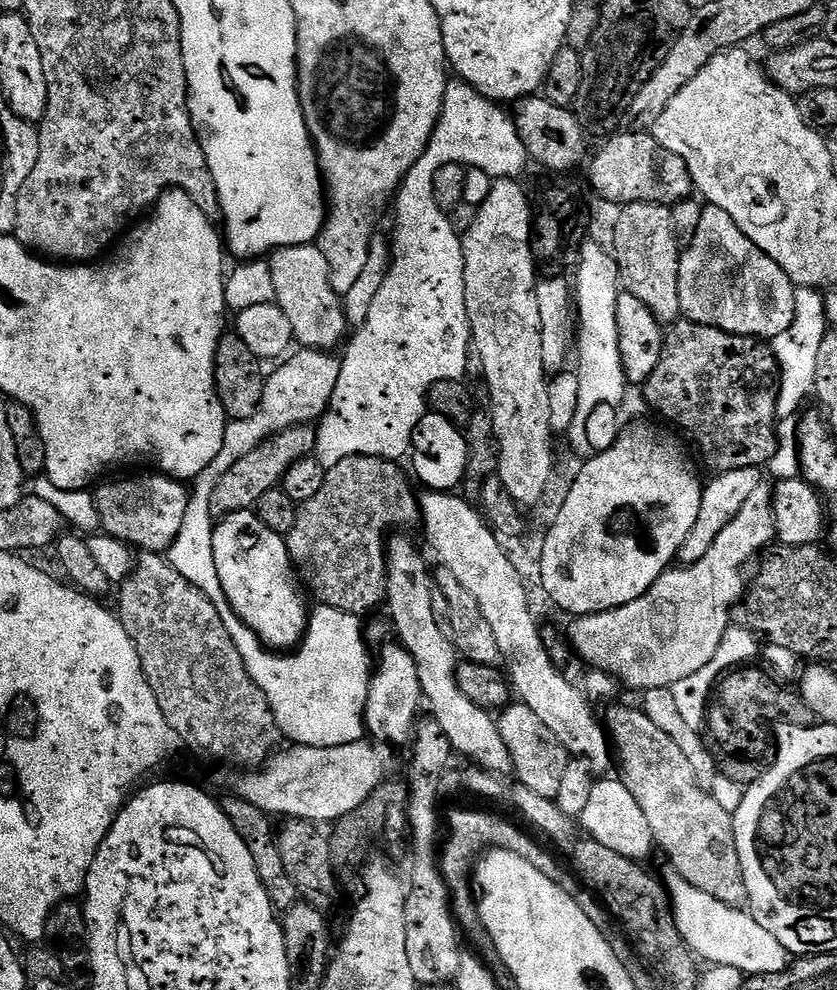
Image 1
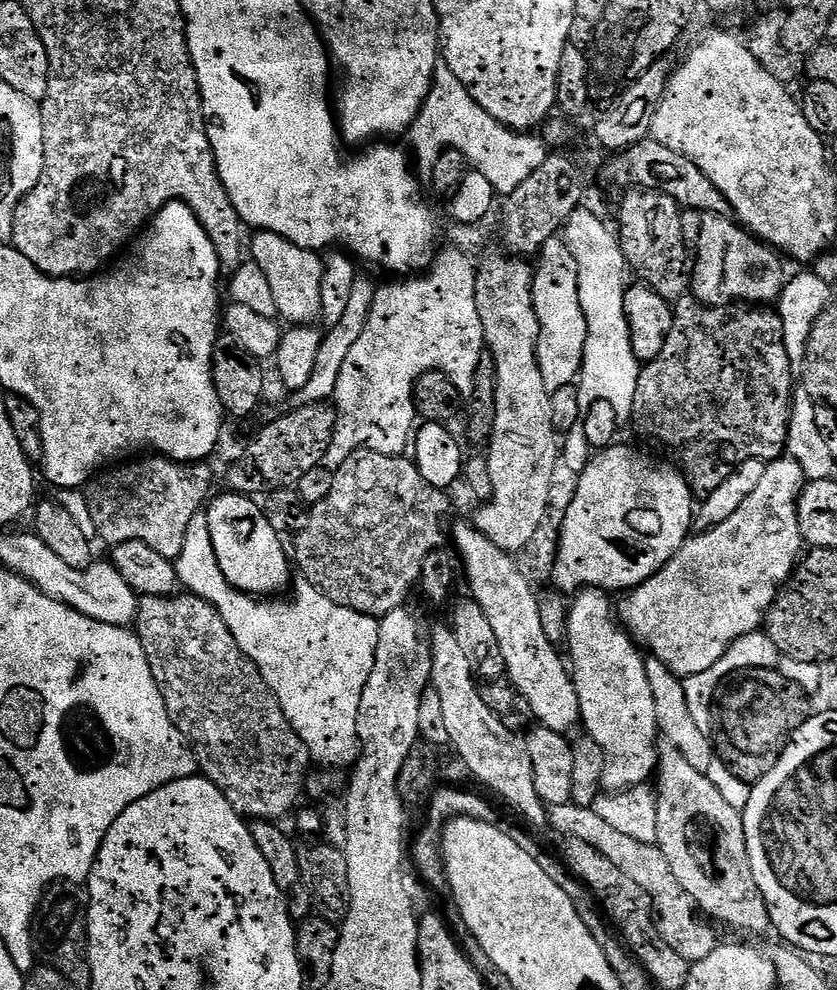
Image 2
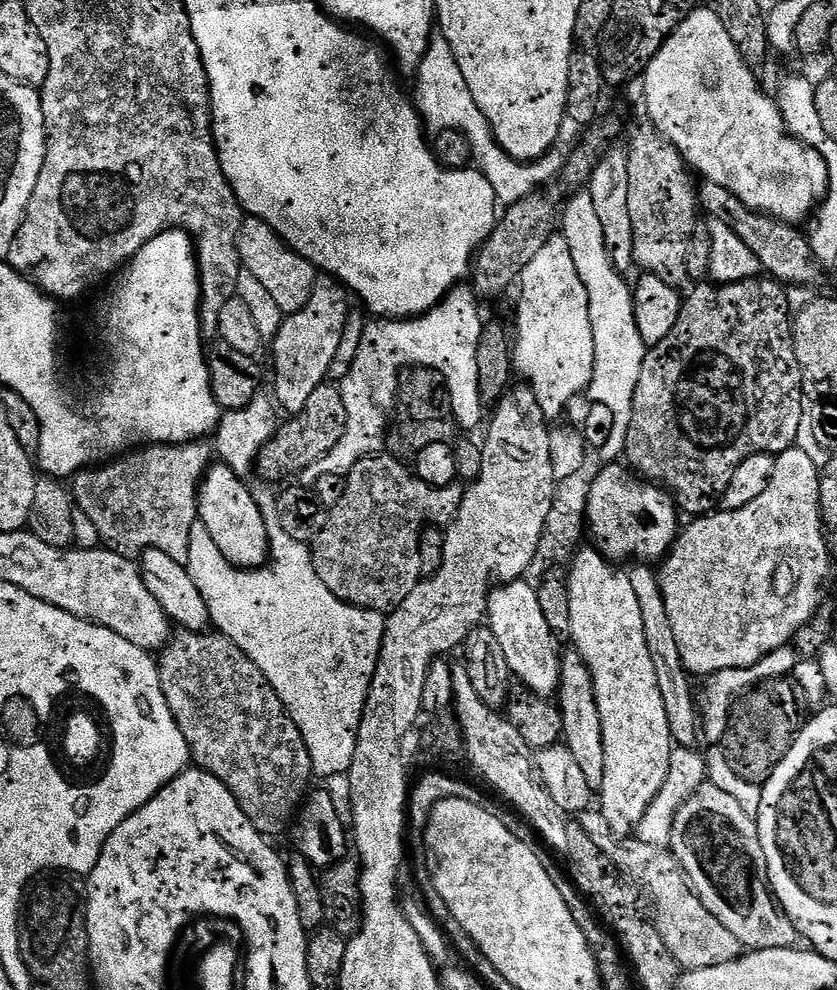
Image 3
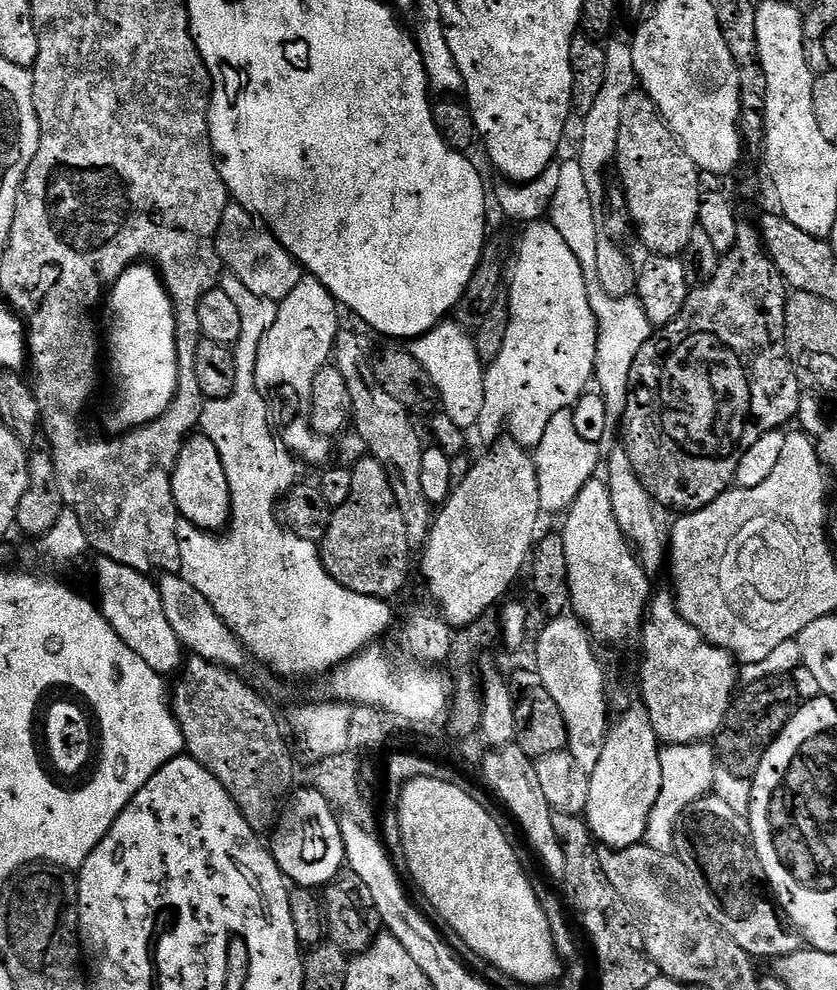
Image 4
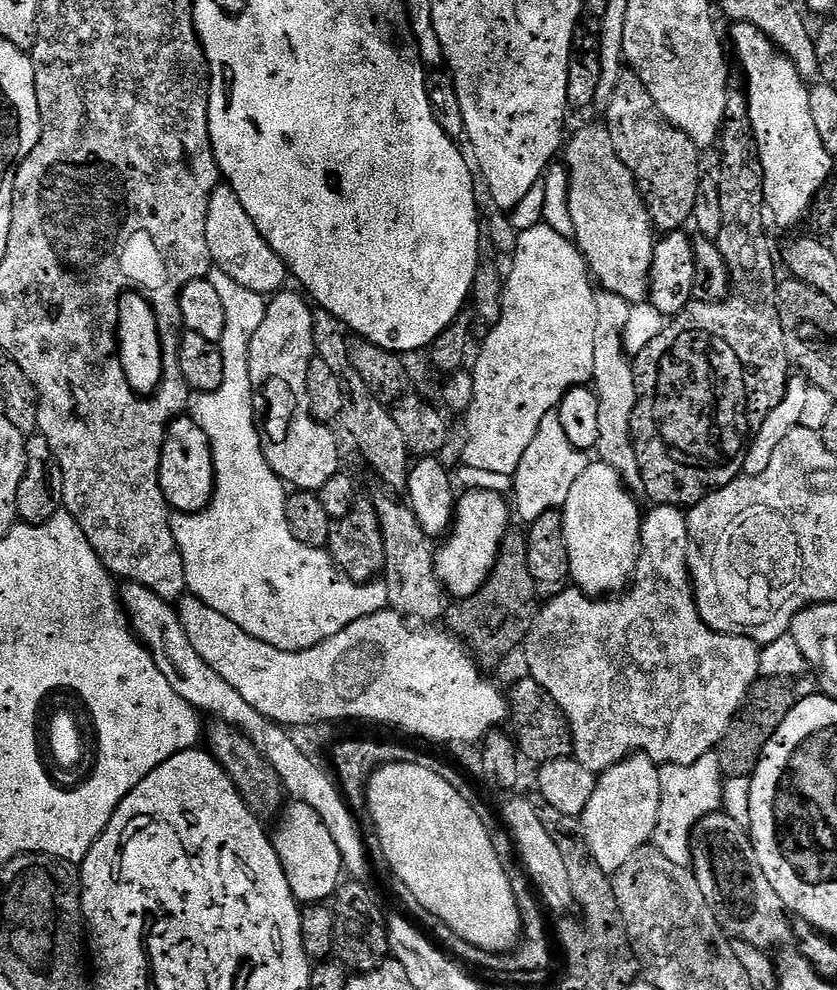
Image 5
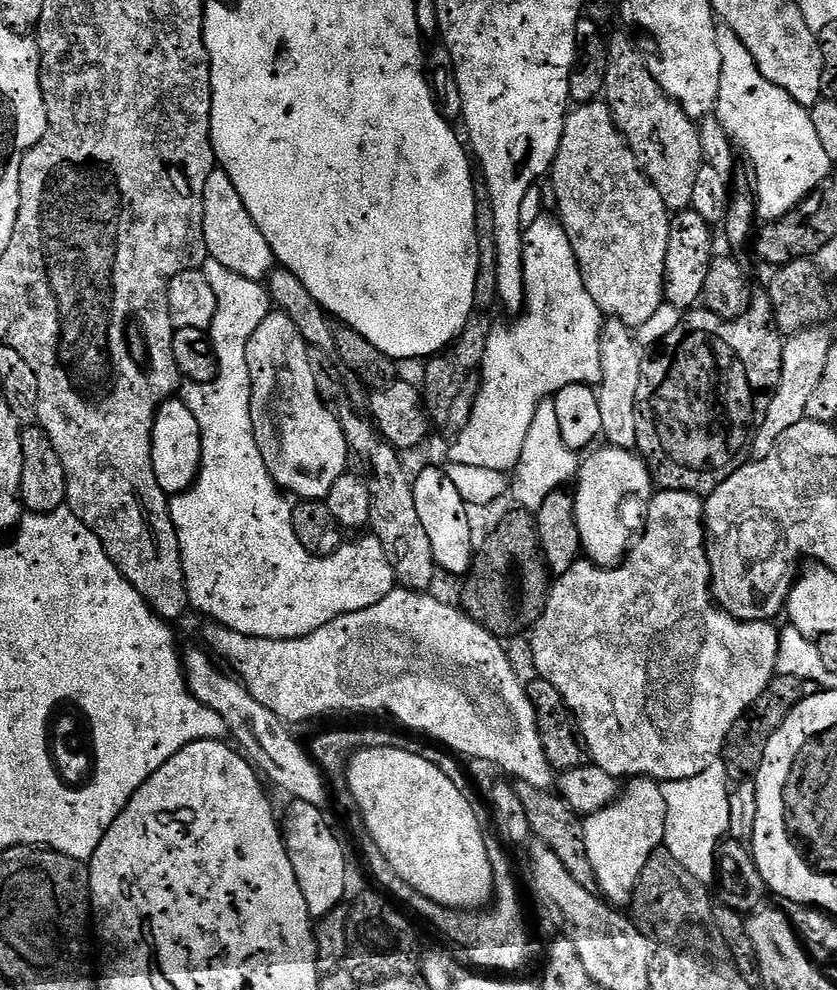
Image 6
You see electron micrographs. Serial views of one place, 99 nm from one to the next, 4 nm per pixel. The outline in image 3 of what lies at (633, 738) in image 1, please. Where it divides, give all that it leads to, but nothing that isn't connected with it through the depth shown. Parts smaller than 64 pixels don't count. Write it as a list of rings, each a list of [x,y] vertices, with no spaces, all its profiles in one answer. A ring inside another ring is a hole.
[[[705,782],[677,809],[668,843],[702,906],[738,938],[741,946],[748,950],[770,950],[790,948],[797,943],[795,926],[780,911],[758,867],[756,822],[747,807]]]

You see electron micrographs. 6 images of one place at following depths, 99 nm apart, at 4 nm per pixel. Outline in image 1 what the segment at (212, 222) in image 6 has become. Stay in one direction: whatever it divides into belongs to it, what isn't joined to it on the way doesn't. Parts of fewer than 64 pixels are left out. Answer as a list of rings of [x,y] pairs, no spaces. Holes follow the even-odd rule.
[[[315,243],[277,248],[268,265],[276,279],[275,303],[290,318],[295,343],[305,349],[335,349],[335,344],[345,339],[344,331],[349,331],[350,325],[341,293],[332,289],[332,270],[326,254]]]

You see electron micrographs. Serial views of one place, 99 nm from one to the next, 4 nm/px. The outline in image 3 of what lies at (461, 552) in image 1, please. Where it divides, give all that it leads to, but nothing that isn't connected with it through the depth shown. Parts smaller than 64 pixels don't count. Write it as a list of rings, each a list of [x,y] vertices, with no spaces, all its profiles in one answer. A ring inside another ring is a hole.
[[[523,579],[493,587],[488,594],[486,624],[491,628],[494,638],[498,638],[498,646],[509,673],[515,679],[517,676],[520,679],[517,681],[537,696],[551,697],[559,687],[560,671],[554,656],[552,660],[554,633],[550,626],[546,626],[546,618],[542,618],[542,606],[538,606],[536,588]]]

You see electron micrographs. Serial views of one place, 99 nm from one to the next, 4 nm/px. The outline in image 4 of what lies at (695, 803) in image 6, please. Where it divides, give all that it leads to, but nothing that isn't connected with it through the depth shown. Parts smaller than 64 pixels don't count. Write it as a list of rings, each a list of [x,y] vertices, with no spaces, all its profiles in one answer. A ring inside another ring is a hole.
[[[701,742],[663,747],[659,762],[662,764],[662,790],[658,794],[658,802],[654,802],[654,810],[650,810],[650,822],[646,826],[643,843],[659,852],[672,852],[676,847],[676,826],[680,817],[690,805],[714,789],[718,757],[711,743]]]

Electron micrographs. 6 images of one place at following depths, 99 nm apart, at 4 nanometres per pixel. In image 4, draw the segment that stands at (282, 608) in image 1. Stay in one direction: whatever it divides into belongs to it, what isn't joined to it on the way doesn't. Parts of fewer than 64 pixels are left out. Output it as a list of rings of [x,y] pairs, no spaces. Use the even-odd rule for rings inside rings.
[[[193,434],[188,437],[172,472],[172,489],[176,499],[176,511],[187,523],[213,534],[229,527],[232,520],[231,486],[228,485],[218,448],[208,436]]]

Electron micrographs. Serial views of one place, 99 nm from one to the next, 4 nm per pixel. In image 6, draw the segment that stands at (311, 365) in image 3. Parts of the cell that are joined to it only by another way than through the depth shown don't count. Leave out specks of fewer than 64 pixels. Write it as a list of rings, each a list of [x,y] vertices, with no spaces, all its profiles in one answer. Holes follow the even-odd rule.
[[[269,311],[246,346],[246,366],[252,383],[250,418],[258,450],[272,481],[300,500],[323,501],[330,494],[330,486],[345,475],[348,447],[339,415],[331,412],[318,390],[314,390],[308,349],[309,345],[285,312]]]

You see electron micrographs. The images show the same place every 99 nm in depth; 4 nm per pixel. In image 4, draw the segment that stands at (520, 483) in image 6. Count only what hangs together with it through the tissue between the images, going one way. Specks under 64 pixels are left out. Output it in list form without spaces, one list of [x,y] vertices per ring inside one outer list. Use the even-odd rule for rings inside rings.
[[[571,409],[560,410],[554,414],[546,431],[542,436],[539,446],[533,451],[536,473],[538,474],[539,502],[543,513],[567,511],[574,498],[581,492],[586,484],[597,472],[602,464],[601,447],[586,438],[579,437],[575,429]]]

